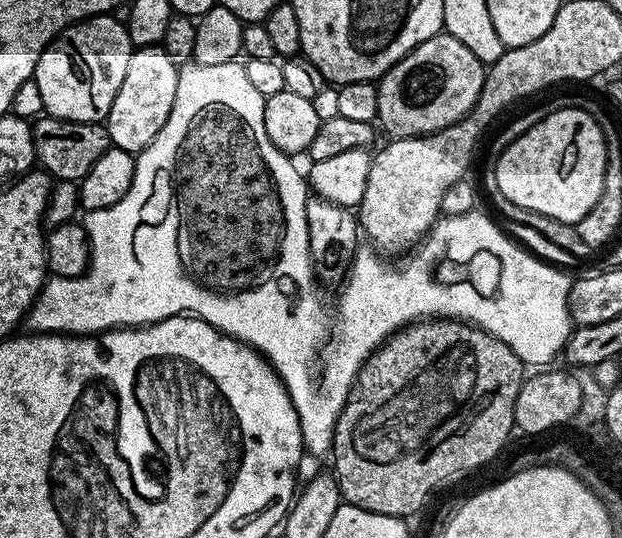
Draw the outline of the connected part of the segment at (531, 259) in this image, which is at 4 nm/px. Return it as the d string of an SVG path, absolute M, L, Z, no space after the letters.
M193 61L183 64L183 66L179 68L180 76L178 77L178 93L174 93L174 109L170 109L170 117L166 117L166 125L162 125L162 129L158 133L158 137L154 137L154 141L150 141L150 145L144 151L139 152L139 154L135 156L136 168L134 169L134 181L130 185L130 189L126 193L126 197L122 197L122 201L118 201L106 209L89 211L83 216L82 222L84 228L88 231L88 239L92 243L92 261L88 264L88 270L85 271L83 275L70 277L69 279L57 279L52 277L45 282L43 291L41 291L39 297L36 298L35 303L32 305L32 310L29 311L26 316L26 323L29 323L29 325L32 326L29 328L31 328L33 332L47 333L49 335L98 335L102 331L115 331L122 327L142 327L149 323L157 323L163 319L169 319L175 315L183 315L185 313L194 315L198 319L205 319L205 321L207 321L210 325L214 325L219 331L224 332L225 335L229 335L231 339L239 339L240 342L247 343L248 346L253 347L255 351L260 352L260 354L263 355L264 358L267 359L268 362L280 372L280 380L284 383L285 389L288 390L288 396L292 398L292 404L298 413L298 421L300 422L302 437L304 438L304 449L309 456L327 456L329 452L331 452L332 438L334 437L336 422L342 413L342 409L346 405L348 394L352 388L352 382L356 379L356 375L360 371L361 365L364 364L366 359L369 359L370 356L372 356L373 351L378 350L383 345L388 336L394 334L395 331L401 327L407 327L410 323L419 323L422 319L435 319L437 317L442 319L458 319L465 323L471 323L472 326L480 327L483 331L488 331L494 337L501 339L501 341L503 341L506 345L510 345L510 349L514 349L514 353L520 359L521 363L525 365L531 365L531 363L540 363L536 365L551 364L548 362L550 362L555 355L559 356L561 352L563 352L564 345L568 342L568 336L571 335L574 330L572 318L568 315L568 289L570 286L570 279L567 279L567 277L564 276L567 274L565 274L563 270L557 269L555 266L545 263L543 259L537 259L531 251L521 247L515 239L509 239L508 236L505 235L499 227L497 227L491 214L485 213L483 210L480 212L480 209L473 209L471 211L467 211L466 213L462 213L461 215L444 215L443 217L437 219L436 224L428 230L427 235L425 235L415 247L411 248L411 250L409 250L403 258L396 261L401 261L401 263L389 261L387 258L381 257L375 250L372 249L367 249L368 251L364 251L364 249L357 250L356 256L352 258L352 265L348 268L347 276L343 280L342 286L339 288L339 290L341 289L340 300L336 303L336 316L332 319L331 313L328 312L327 305L324 304L323 297L320 296L320 290L322 290L322 287L316 278L316 271L312 268L312 254L310 253L310 245L308 244L308 222L306 221L306 201L308 200L308 196L310 194L310 188L306 182L305 176L302 174L302 171L299 171L299 169L292 164L295 162L293 162L289 156L285 155L284 152L279 151L274 145L274 141L270 141L270 137L266 137L266 121L264 120L264 101L266 96L262 93L258 93L258 89L254 89L254 85L250 82L250 77L246 77L244 63L240 61L233 61L231 63L218 63L215 61L207 62L208 63L199 63L199 61Z

